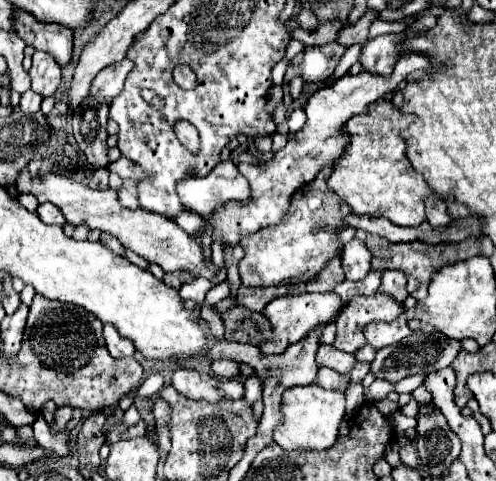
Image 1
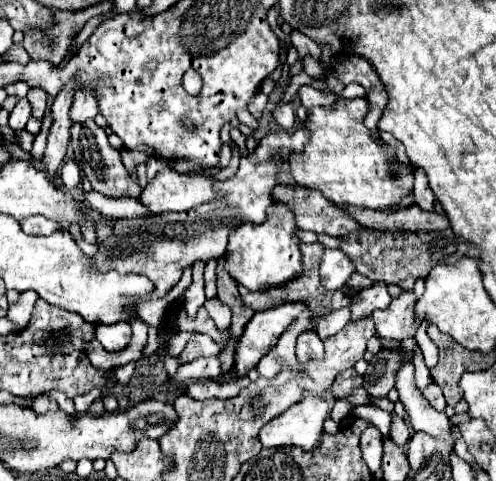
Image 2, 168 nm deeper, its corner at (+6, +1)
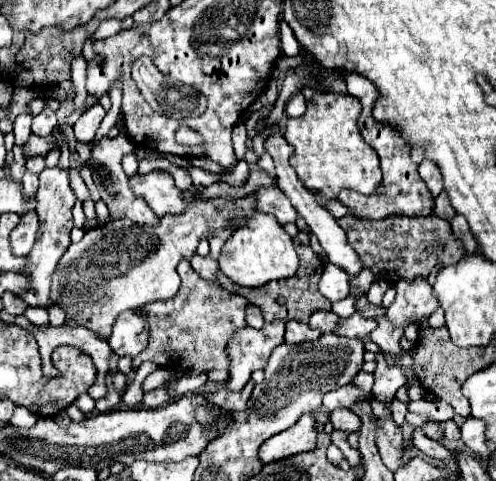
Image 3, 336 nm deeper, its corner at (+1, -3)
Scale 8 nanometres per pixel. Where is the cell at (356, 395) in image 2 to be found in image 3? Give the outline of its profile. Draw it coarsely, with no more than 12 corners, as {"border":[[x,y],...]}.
{"border":[[353,385],[339,387],[323,397],[323,407],[351,409],[359,399],[373,405],[375,397]]}

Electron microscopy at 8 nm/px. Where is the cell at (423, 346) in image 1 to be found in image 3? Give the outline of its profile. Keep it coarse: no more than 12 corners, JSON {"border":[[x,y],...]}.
{"border":[[377,353],[373,395],[391,401],[405,385],[401,369]]}

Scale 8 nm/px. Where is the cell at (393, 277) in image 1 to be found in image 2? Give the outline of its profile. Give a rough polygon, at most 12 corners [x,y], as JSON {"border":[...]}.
{"border":[[386,283],[362,289],[350,303],[350,321],[386,309]]}

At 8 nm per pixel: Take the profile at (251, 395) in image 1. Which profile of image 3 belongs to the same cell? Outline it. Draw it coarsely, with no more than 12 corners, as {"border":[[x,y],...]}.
{"border":[[315,311],[309,327],[333,333],[339,317],[331,311]]}

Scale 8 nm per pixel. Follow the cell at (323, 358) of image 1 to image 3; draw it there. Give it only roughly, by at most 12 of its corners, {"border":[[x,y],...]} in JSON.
{"border":[[287,321],[285,343],[317,341],[307,323]]}

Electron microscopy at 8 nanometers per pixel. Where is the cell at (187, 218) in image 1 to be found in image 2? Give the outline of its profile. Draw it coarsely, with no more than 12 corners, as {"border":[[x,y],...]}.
{"border":[[84,191],[84,201],[106,219],[140,217],[148,209],[136,199],[110,199]]}

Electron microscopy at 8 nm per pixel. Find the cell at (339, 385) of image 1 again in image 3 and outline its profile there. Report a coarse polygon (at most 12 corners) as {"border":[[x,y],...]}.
{"border":[[359,371],[353,379],[353,385],[363,391],[371,391],[373,375]]}

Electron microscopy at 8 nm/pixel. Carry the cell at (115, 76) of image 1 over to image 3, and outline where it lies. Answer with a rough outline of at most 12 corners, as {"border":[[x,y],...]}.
{"border":[[95,103],[73,125],[75,139],[95,137],[105,109]]}

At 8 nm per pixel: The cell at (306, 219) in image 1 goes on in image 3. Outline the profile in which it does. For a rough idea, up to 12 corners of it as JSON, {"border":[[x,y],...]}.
{"border":[[253,213],[219,255],[241,287],[293,277],[293,239],[269,213]]}

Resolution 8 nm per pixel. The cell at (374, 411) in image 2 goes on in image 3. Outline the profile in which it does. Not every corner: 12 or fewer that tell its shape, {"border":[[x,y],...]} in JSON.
{"border":[[335,409],[331,423],[335,429],[357,431],[361,419],[349,409]]}

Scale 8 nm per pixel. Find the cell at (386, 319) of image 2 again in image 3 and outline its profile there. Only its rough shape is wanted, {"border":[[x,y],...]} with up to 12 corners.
{"border":[[427,279],[399,281],[387,321],[421,323],[437,309]]}

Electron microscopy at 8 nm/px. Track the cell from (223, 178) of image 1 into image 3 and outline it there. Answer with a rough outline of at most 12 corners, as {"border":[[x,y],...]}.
{"border":[[167,171],[129,179],[157,217],[183,213],[189,201]]}

